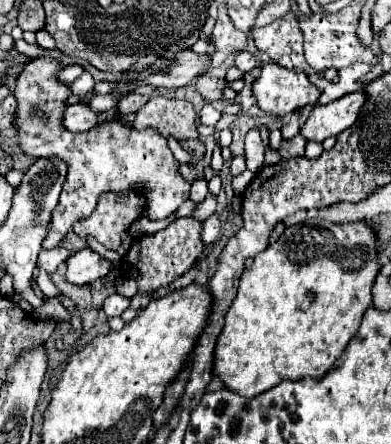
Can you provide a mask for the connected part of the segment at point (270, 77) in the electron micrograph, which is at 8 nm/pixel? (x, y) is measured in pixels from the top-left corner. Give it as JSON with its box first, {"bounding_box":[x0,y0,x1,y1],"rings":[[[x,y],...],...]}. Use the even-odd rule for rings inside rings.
{"bounding_box":[252,61,320,117],"rings":[[[272,61],[260,67],[260,77],[252,83],[252,91],[260,109],[276,117],[314,105],[320,97],[320,89],[308,81],[304,71],[286,69]]]}

